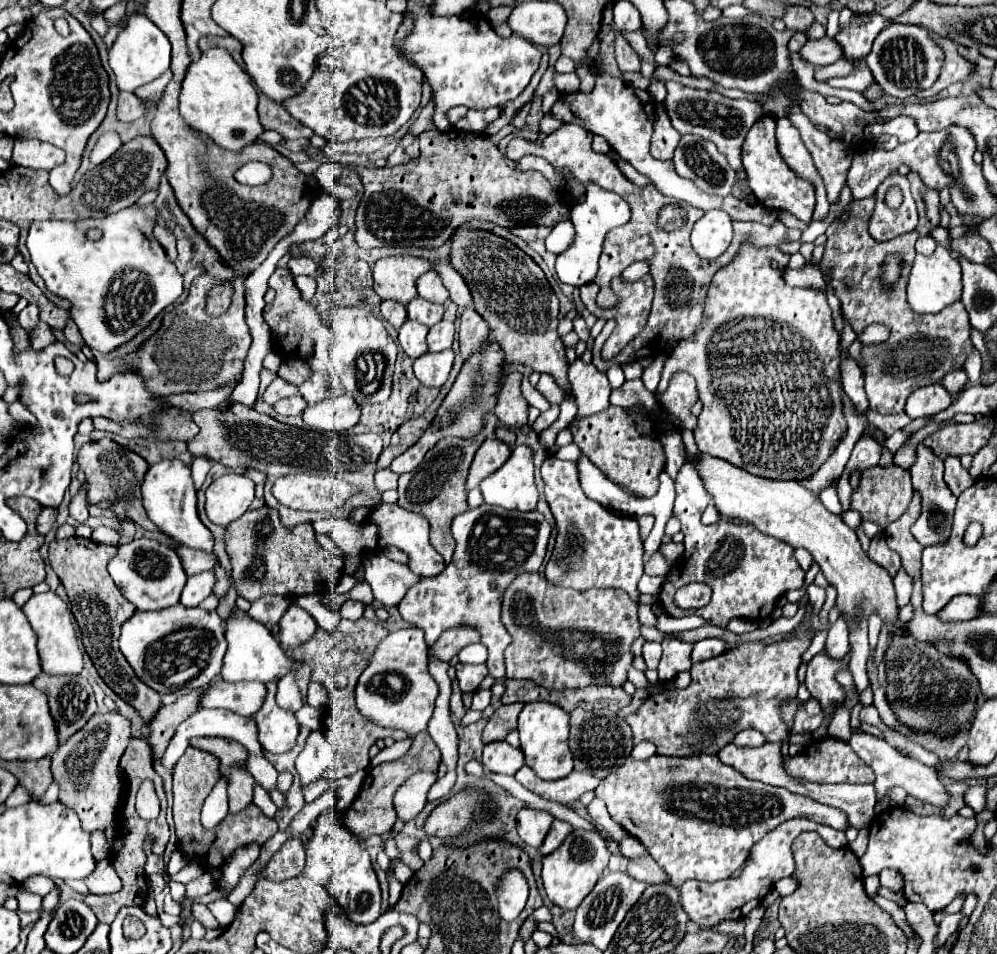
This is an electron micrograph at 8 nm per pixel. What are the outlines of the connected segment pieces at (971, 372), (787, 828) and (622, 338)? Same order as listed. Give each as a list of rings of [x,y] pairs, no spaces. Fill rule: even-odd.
[[[974,350],[967,357],[964,368],[967,373],[967,384],[963,390],[967,390],[971,384],[979,382],[979,378],[981,378],[981,355],[977,350]]]
[[[787,820],[783,824],[779,824],[775,830],[767,832],[765,838],[761,838],[749,852],[749,860],[745,864],[745,868],[739,872],[739,876],[735,880],[717,880],[717,882],[703,882],[703,880],[687,880],[681,886],[681,902],[685,912],[689,914],[689,918],[699,924],[701,928],[713,928],[717,926],[717,922],[727,920],[727,918],[743,918],[747,916],[755,906],[761,904],[761,900],[769,894],[769,890],[773,888],[773,884],[779,878],[791,876],[795,870],[795,862],[793,862],[793,852],[791,852],[791,844],[793,840],[807,830],[815,830],[819,832],[825,842],[833,848],[843,848],[847,846],[847,838],[845,832],[837,832],[835,828],[829,828],[825,824],[815,824],[813,820]]]
[[[649,274],[643,276],[641,280],[633,282],[633,284],[625,284],[621,278],[615,278],[611,282],[611,288],[613,288],[615,296],[619,298],[617,306],[613,306],[611,310],[603,310],[601,306],[597,306],[597,300],[595,300],[597,294],[599,294],[599,286],[595,282],[589,282],[589,284],[581,286],[581,300],[583,300],[583,304],[587,306],[587,310],[591,314],[595,314],[597,318],[605,318],[605,320],[609,320],[609,318],[615,318],[616,320],[615,330],[613,330],[613,334],[606,340],[603,352],[601,352],[605,360],[615,357],[626,346],[628,340],[632,340],[634,335],[638,335],[643,330],[647,323],[653,301],[653,282],[651,282]]]

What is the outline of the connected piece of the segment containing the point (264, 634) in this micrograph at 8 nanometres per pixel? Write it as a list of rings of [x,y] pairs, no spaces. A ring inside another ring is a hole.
[[[235,610],[235,616],[227,620],[227,654],[223,660],[221,678],[225,682],[239,682],[239,680],[257,680],[257,682],[279,682],[287,674],[291,674],[295,660],[287,658],[279,640],[259,622],[247,616],[247,612]]]

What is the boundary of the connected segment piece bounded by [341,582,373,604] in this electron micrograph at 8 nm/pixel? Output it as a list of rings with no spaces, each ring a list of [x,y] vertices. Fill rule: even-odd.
[[[359,582],[353,590],[349,590],[349,592],[341,594],[341,598],[343,598],[343,600],[353,598],[353,600],[359,600],[359,602],[363,602],[363,604],[373,604],[371,588],[369,588],[369,586],[365,586],[365,582]]]

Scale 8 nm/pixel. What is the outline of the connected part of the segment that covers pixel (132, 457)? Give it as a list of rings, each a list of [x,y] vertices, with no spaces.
[[[101,438],[97,442],[83,444],[83,448],[77,454],[77,462],[79,462],[81,470],[87,474],[87,484],[89,484],[87,500],[91,504],[99,504],[99,502],[107,500],[107,502],[111,502],[111,512],[115,514],[115,518],[119,522],[131,520],[145,530],[157,532],[157,526],[151,524],[151,520],[147,518],[147,512],[143,508],[143,502],[141,502],[141,484],[143,484],[145,472],[149,470],[149,464],[141,456],[119,446],[117,442],[113,442],[109,438]]]

